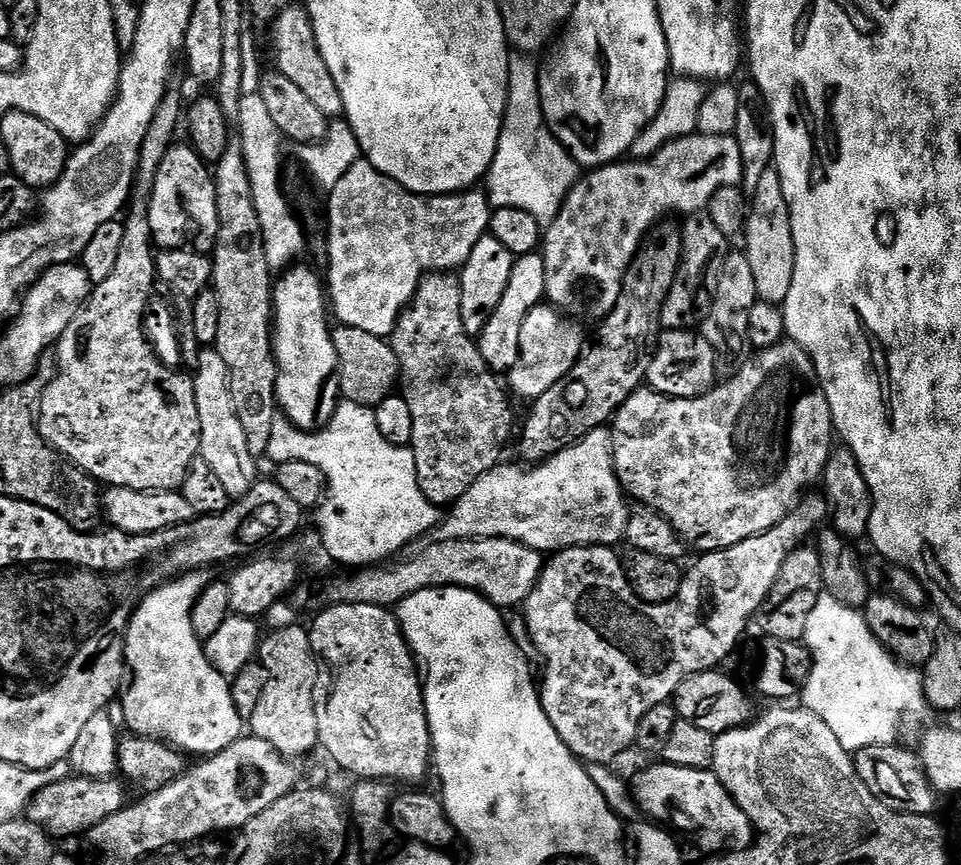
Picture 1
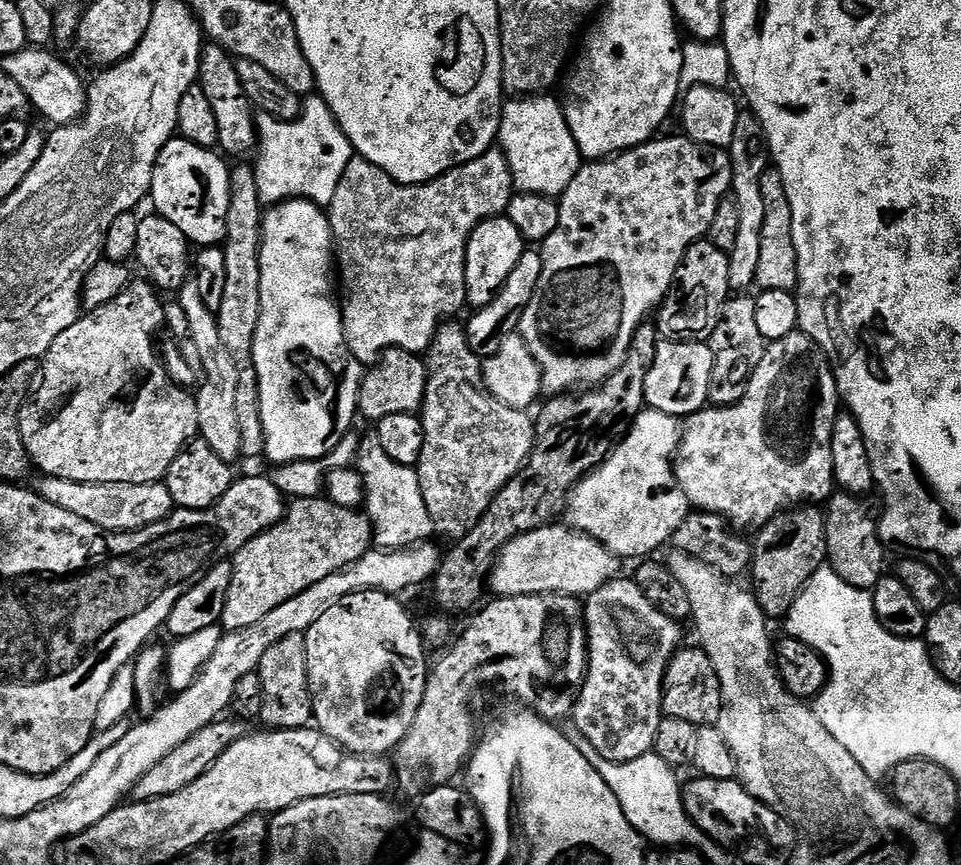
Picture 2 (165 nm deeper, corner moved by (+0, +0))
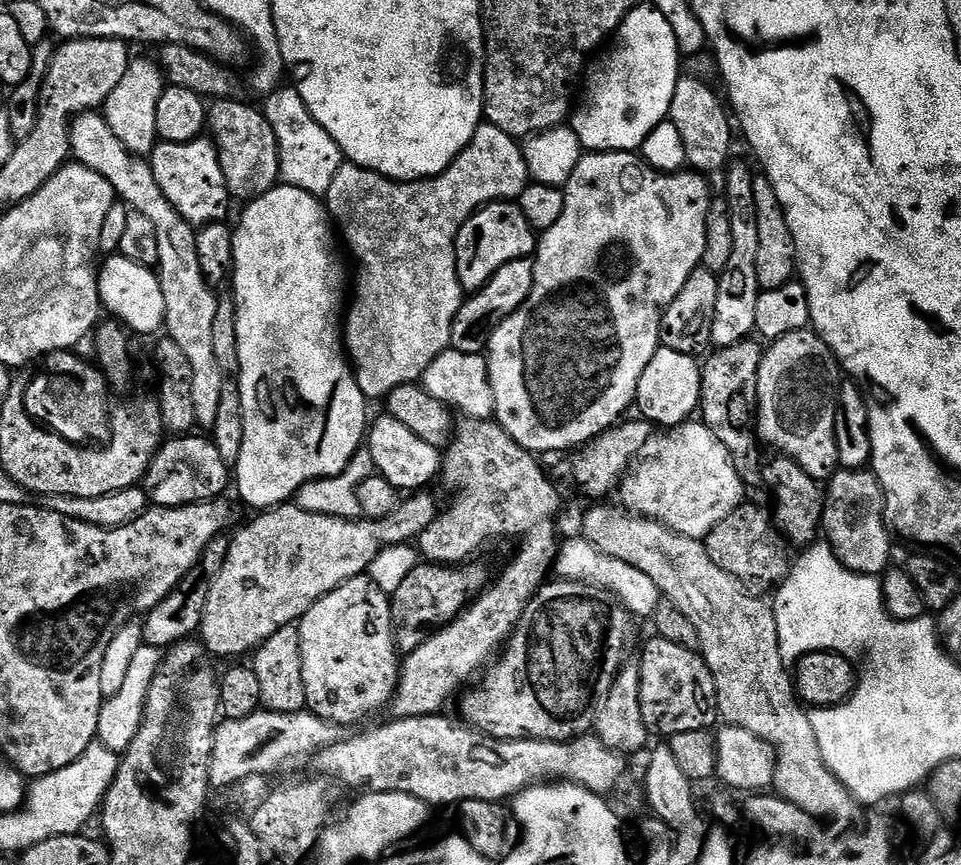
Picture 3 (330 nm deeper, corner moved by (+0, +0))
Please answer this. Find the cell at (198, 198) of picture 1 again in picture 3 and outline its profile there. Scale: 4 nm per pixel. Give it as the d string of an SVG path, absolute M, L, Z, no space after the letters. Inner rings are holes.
M201 138L185 144L157 143L150 153L152 173L158 182L158 190L182 214L187 224L203 226L219 224L228 212L230 197L222 166L218 162L216 146L211 139Z

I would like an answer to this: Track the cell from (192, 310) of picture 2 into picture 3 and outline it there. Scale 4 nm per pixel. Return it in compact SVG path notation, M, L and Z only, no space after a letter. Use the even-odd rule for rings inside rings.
M99 111L79 113L72 121L70 139L75 163L84 164L90 170L102 174L102 178L110 182L117 197L129 209L150 218L150 222L154 222L154 230L158 230L158 275L162 298L166 298L166 332L171 340L182 346L186 358L190 358L190 394L194 398L196 422L201 429L211 430L214 418L218 418L218 402L222 402L225 375L218 366L218 358L214 358L214 314L218 296L212 293L215 291L204 281L202 266L198 266L197 229L187 224L182 214L170 206L162 190L158 190L151 163L133 156L126 146L122 146L122 142L118 142L114 130L110 130Z

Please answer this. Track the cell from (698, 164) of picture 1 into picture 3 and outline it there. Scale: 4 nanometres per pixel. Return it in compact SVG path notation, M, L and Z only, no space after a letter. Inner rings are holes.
M588 152L581 155L574 174L570 174L564 185L566 210L562 218L550 226L538 240L534 253L534 286L528 300L510 318L506 318L492 332L488 339L486 359L488 361L488 381L494 394L494 419L518 444L533 454L540 452L564 452L579 449L608 431L621 419L627 408L633 407L638 382L642 370L650 366L650 358L662 347L660 342L660 323L668 304L678 298L678 290L686 286L686 278L701 267L706 250L706 214L710 210L714 193L708 189L703 175L695 170L679 172L659 172L650 167L636 152Z

